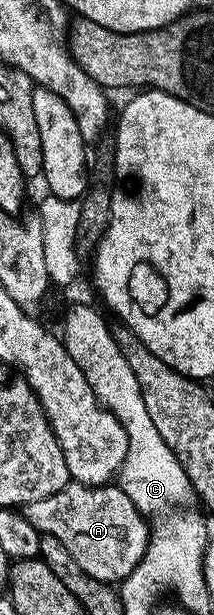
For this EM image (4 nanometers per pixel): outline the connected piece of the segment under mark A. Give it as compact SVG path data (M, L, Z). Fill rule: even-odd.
M71 480L60 492L44 500L32 500L24 507L24 513L41 535L56 536L72 552L72 560L101 582L121 583L140 564L150 543L147 519L117 484L85 486Z

